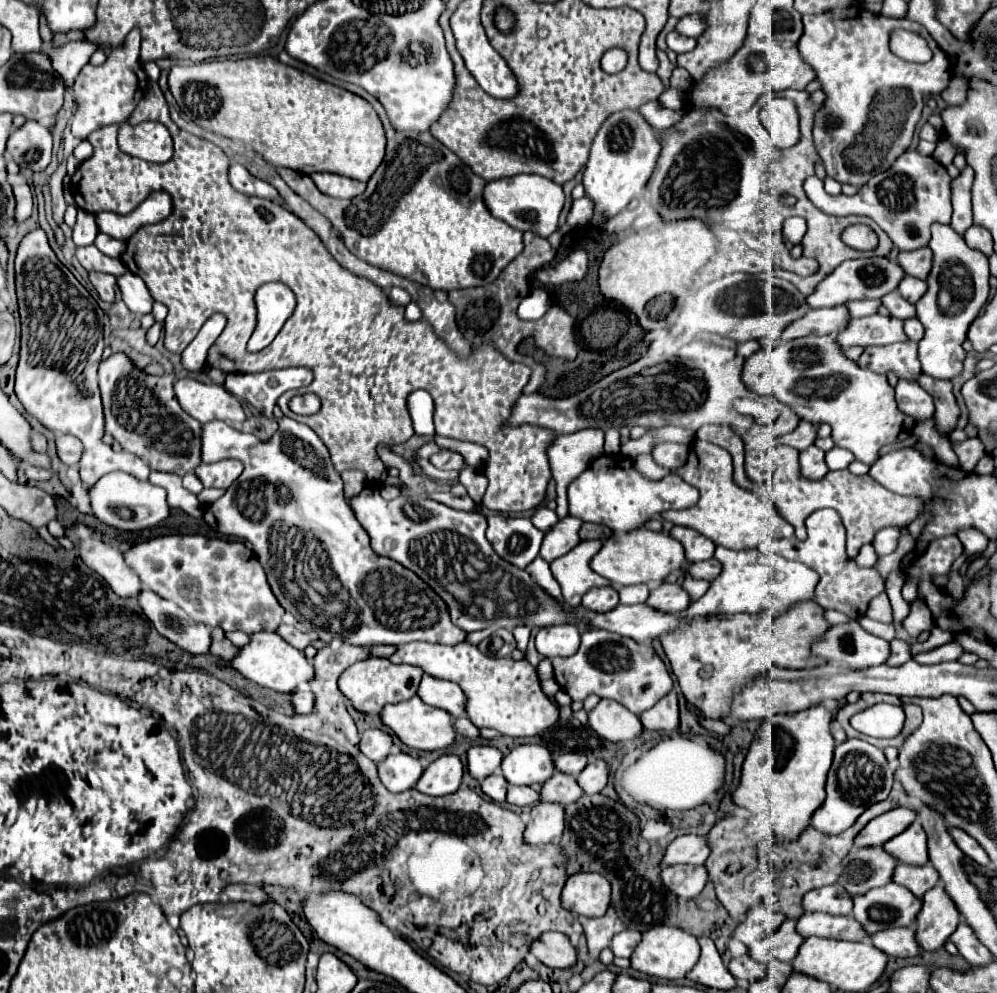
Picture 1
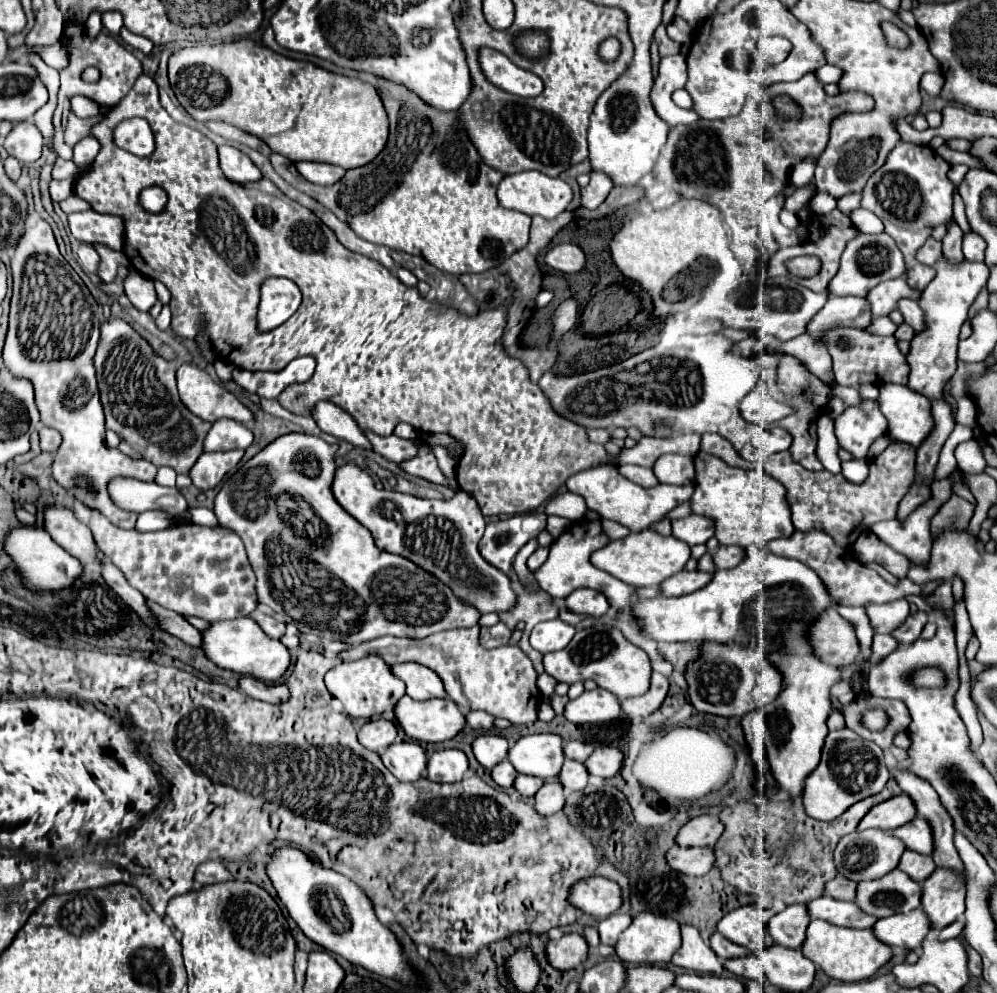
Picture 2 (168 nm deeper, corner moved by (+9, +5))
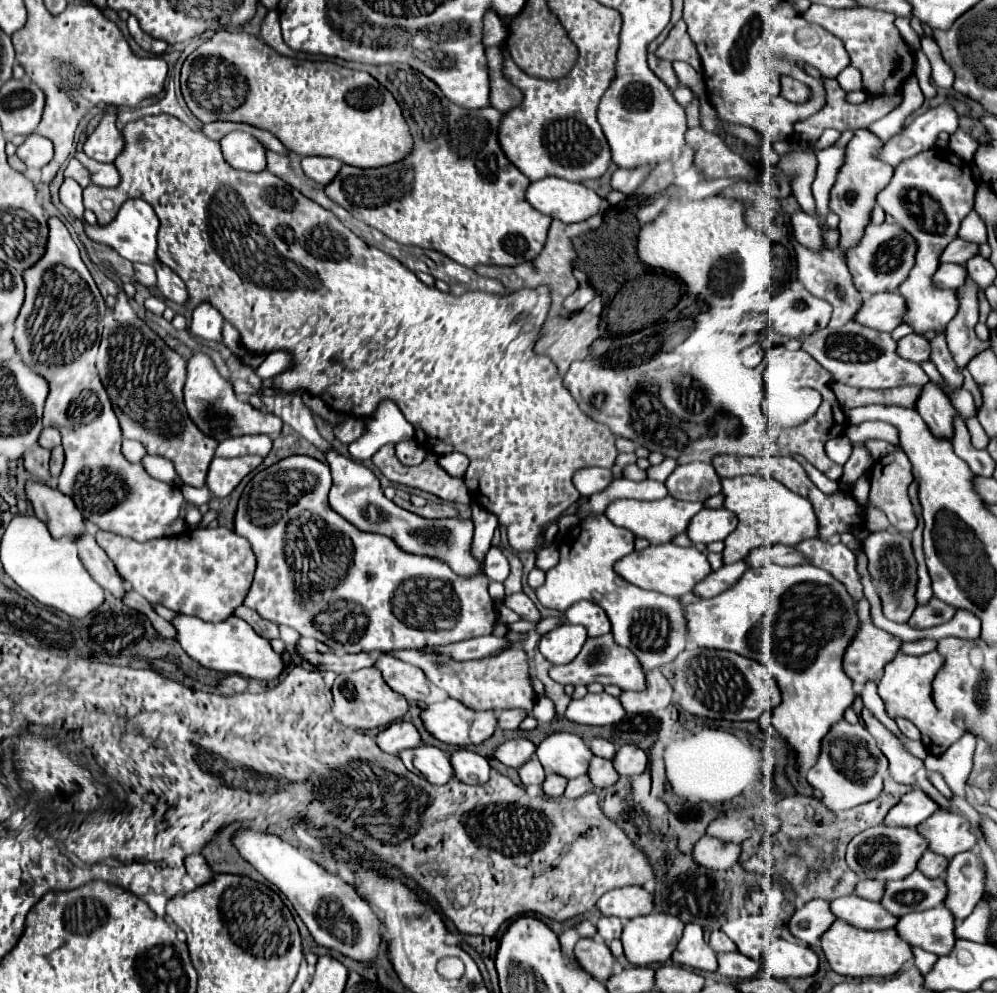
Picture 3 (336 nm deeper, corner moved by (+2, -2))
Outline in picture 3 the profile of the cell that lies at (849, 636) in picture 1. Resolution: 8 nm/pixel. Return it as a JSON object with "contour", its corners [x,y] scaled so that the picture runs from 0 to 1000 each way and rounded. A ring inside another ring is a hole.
{"contour":[[[924,644],[924,646],[916,646],[916,648],[906,648],[904,658],[908,658],[908,660],[926,660],[926,658],[936,656],[940,652],[938,648],[940,646],[936,646],[936,644]]]}

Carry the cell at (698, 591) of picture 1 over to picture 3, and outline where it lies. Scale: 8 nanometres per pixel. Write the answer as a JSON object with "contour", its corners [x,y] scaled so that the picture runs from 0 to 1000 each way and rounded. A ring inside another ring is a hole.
{"contour":[[[745,478],[745,480],[723,480],[723,496],[727,498],[725,511],[735,515],[741,523],[739,533],[727,543],[725,567],[733,569],[749,561],[757,551],[769,551],[775,547],[797,549],[805,543],[819,541],[819,521],[809,503],[791,494],[785,486],[769,482],[765,478]],[[749,505],[761,505],[755,513],[749,513]]]}

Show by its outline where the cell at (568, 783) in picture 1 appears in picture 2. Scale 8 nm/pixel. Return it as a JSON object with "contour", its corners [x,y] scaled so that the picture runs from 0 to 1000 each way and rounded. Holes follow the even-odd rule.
{"contour":[[[568,765],[566,771],[564,771],[564,777],[562,777],[562,790],[570,796],[570,798],[576,798],[576,796],[584,796],[588,794],[590,790],[590,775],[584,767],[576,767],[576,765]]]}

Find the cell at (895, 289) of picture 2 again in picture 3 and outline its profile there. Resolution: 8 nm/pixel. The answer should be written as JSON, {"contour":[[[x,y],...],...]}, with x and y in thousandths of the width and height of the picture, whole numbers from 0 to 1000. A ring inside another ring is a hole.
{"contour":[[[932,150],[906,162],[898,170],[892,186],[880,196],[880,206],[884,206],[886,212],[894,217],[898,225],[920,245],[918,267],[912,279],[900,289],[900,295],[908,301],[906,325],[914,327],[920,335],[948,331],[960,315],[958,293],[936,289],[934,279],[942,269],[940,259],[944,257],[944,251],[960,239],[964,223],[976,210],[978,188],[976,174],[966,160],[952,154],[952,150]]]}

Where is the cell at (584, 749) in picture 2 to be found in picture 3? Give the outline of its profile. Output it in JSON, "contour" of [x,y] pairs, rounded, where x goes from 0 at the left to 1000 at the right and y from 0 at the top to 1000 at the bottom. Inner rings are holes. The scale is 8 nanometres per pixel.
{"contour":[[[593,744],[591,754],[595,756],[595,760],[605,762],[605,764],[615,764],[615,760],[617,760],[617,750],[607,744]]]}

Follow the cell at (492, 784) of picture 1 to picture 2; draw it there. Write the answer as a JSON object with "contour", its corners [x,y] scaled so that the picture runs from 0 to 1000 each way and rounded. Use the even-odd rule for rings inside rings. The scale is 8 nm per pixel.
{"contour":[[[506,765],[506,767],[502,767],[499,771],[493,773],[493,783],[495,783],[497,790],[504,792],[504,794],[512,794],[512,792],[516,790],[516,783],[518,783],[518,781],[520,781],[520,777],[516,775],[516,771],[512,771],[510,765]]]}

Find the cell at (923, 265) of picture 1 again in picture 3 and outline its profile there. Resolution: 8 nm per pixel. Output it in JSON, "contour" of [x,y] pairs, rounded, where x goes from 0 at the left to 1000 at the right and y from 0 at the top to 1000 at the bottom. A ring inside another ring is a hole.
{"contour":[[[956,241],[948,249],[948,253],[944,255],[942,263],[944,265],[964,265],[966,267],[972,259],[976,259],[980,255],[982,255],[982,251],[980,251],[978,245],[970,245],[970,243],[964,243],[964,241]]]}

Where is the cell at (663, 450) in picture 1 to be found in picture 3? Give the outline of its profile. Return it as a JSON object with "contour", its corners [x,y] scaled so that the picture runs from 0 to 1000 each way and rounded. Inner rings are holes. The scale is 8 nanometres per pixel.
{"contour":[[[695,464],[687,468],[679,468],[677,474],[667,484],[671,498],[685,505],[707,505],[713,498],[723,494],[721,478],[717,476],[713,466]]]}

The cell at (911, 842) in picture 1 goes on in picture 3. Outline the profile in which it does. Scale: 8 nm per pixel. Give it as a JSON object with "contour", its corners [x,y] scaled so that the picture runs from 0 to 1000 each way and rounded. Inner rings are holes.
{"contour":[[[940,817],[936,823],[920,831],[920,839],[930,847],[932,857],[950,865],[974,857],[980,851],[980,843],[974,839],[972,829],[952,817]]]}

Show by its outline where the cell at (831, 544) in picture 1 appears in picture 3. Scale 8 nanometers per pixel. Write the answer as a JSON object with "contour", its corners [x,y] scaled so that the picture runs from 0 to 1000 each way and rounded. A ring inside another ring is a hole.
{"contour":[[[821,541],[807,543],[797,553],[817,571],[823,571],[829,577],[836,577],[836,581],[850,591],[850,597],[858,603],[864,605],[866,599],[866,589],[864,589],[864,579],[860,575],[860,563],[858,559],[846,549],[846,547],[829,547],[823,545]]]}

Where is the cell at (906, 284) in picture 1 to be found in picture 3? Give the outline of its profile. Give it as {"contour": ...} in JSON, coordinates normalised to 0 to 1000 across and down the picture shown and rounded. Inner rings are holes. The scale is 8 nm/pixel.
{"contour":[[[944,265],[940,275],[936,277],[936,287],[944,291],[958,291],[966,287],[970,277],[970,271],[966,267],[956,267],[956,265]]]}

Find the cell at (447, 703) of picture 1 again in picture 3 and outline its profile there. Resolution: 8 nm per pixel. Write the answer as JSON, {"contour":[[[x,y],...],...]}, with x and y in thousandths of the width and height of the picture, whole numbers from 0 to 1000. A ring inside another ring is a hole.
{"contour":[[[382,658],[378,662],[376,670],[382,678],[386,688],[390,688],[398,698],[402,698],[408,704],[414,706],[426,706],[430,700],[430,684],[420,672],[414,672],[410,668],[404,668],[388,658]]]}

